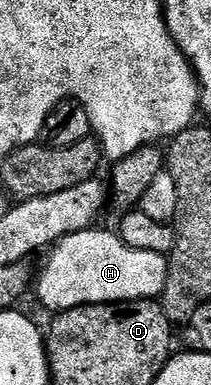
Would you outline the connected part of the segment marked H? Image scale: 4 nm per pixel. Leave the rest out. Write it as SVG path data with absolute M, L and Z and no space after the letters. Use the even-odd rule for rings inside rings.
M98 230L65 235L45 256L46 264L36 275L36 291L38 287L38 299L50 313L89 303L137 303L154 301L161 296L170 268L167 256L126 247L113 230Z

